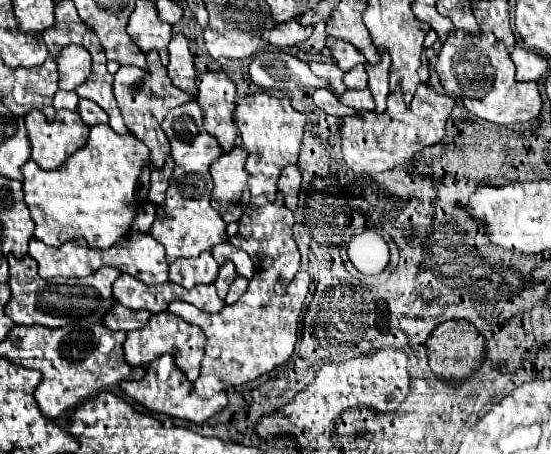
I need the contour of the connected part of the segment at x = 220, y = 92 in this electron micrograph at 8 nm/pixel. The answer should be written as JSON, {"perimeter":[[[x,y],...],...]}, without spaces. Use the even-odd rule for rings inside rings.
{"perimeter":[[[203,72],[197,76],[197,102],[203,110],[205,130],[217,138],[221,148],[229,152],[235,146],[235,84],[225,72]]]}

